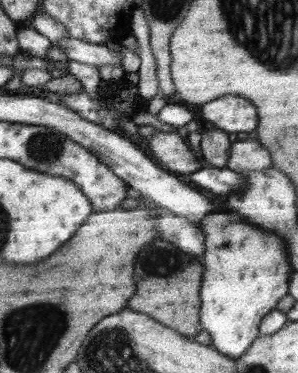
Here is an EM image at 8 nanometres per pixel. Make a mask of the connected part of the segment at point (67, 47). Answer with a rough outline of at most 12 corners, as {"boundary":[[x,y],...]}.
{"boundary":[[71,36],[54,43],[75,61],[91,66],[121,64],[121,51]]}

